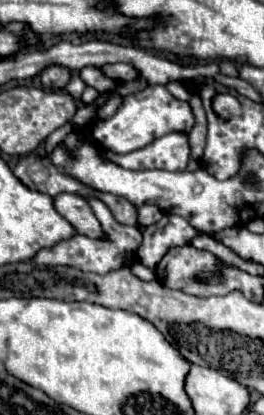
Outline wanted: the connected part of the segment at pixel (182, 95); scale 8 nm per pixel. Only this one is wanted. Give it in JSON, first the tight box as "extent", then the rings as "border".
{"extent":[167,82,191,102],"border":[[[169,82],[169,84],[167,84],[167,90],[169,90],[177,100],[187,102],[187,100],[191,98],[191,92],[183,86],[183,82]]]}

